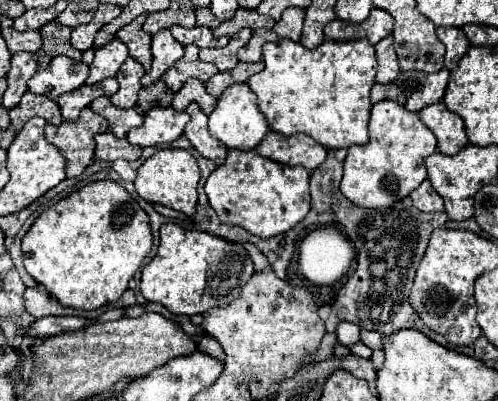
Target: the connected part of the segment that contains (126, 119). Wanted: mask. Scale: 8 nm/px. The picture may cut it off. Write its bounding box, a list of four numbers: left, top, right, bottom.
[90,97,144,137]

